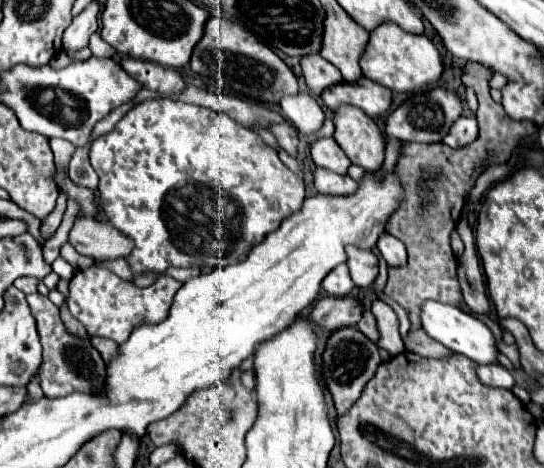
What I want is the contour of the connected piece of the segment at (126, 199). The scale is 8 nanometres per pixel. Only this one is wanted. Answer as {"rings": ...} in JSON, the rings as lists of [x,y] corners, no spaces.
{"rings":[[[150,98],[136,104],[112,132],[94,140],[90,162],[100,176],[100,208],[120,232],[134,240],[128,262],[136,276],[146,270],[162,272],[170,266],[222,268],[238,264],[304,202],[304,182],[280,162],[278,152],[260,134],[240,126],[226,114],[172,98]]]}

